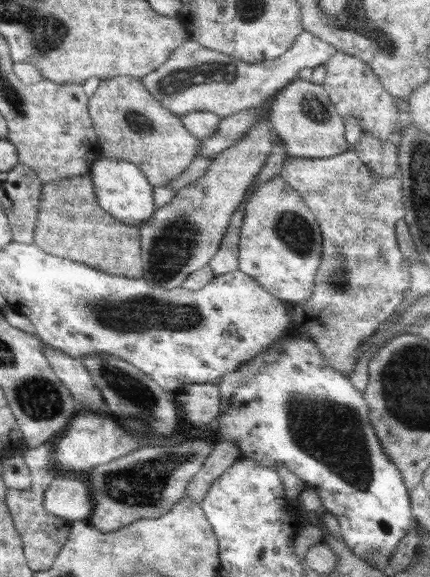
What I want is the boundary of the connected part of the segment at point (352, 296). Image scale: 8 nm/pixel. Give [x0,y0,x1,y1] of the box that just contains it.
[218,149,411,409]

